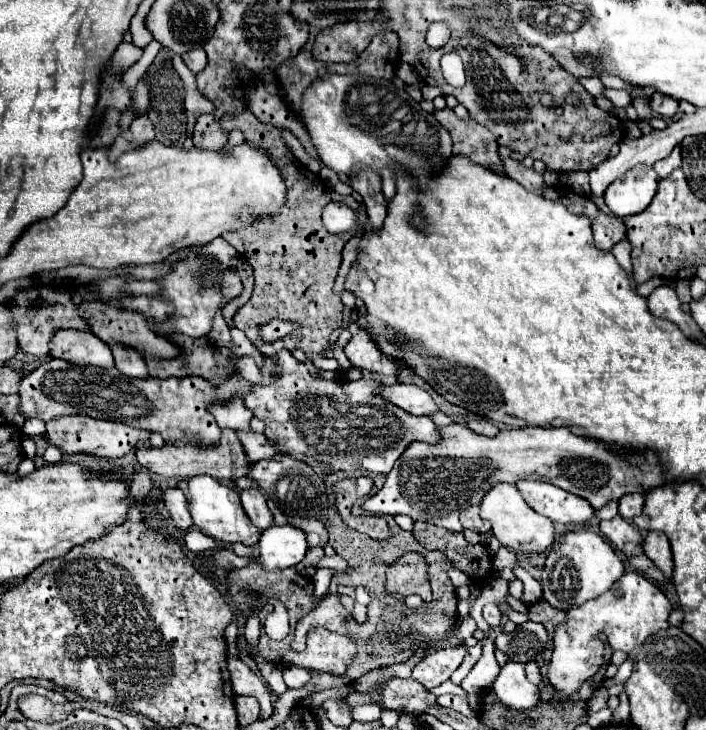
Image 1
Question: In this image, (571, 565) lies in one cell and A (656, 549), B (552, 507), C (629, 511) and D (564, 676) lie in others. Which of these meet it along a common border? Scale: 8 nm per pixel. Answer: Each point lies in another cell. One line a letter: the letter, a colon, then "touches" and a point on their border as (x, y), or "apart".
A: apart
B: touches (580, 526)
C: apart
D: touches (600, 594)

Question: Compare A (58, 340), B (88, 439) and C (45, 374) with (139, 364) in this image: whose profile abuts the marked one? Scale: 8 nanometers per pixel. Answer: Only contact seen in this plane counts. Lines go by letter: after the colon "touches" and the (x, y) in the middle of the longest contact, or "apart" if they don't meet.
A: touches (113, 356)
B: apart
C: touches (130, 376)

